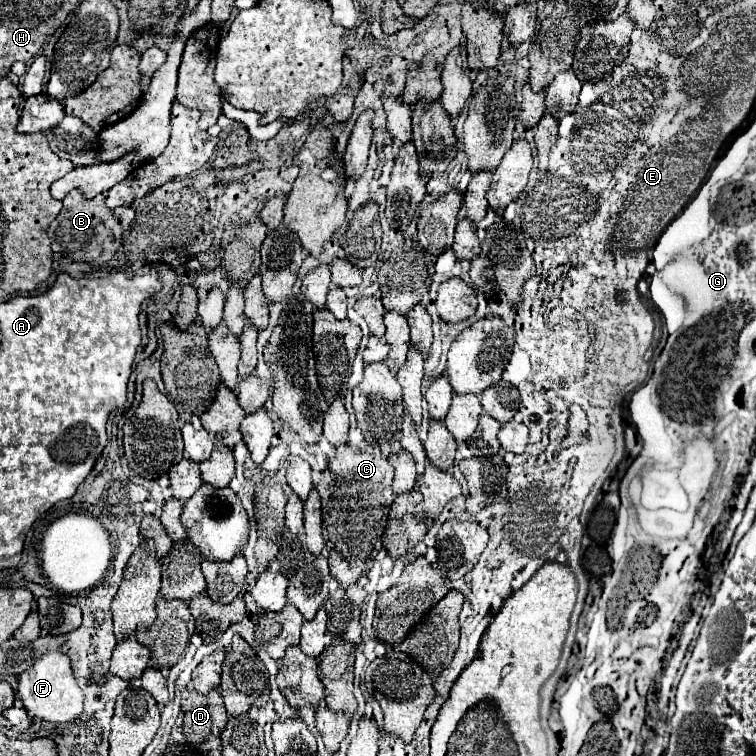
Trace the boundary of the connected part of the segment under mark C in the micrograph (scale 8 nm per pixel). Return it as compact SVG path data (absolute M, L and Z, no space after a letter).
M340 445L322 471L316 489L322 499L324 539L330 551L328 561L332 577L338 579L342 589L364 577L372 569L372 557L382 549L382 533L396 499L392 493L392 477L392 463L374 447L354 449L350 445Z

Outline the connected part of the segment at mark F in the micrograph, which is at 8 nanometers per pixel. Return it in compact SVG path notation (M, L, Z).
M48 651L30 669L26 669L18 677L18 693L24 701L26 711L32 717L38 717L50 723L68 723L82 713L84 695L72 675L70 657L62 651Z

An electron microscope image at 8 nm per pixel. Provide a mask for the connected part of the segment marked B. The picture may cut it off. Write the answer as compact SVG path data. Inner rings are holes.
M80 191L68 193L68 197L62 201L60 215L50 223L50 239L52 239L52 251L60 257L70 257L74 261L84 261L88 265L100 265L108 259L112 259L114 251L122 243L122 233L130 227L134 219L132 207L118 207L108 209L106 197L96 195L94 199L84 199Z

